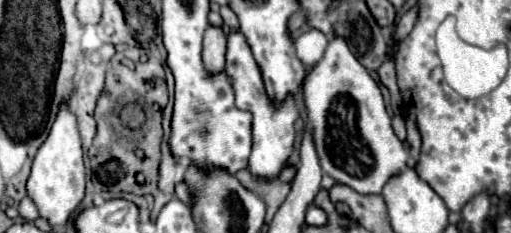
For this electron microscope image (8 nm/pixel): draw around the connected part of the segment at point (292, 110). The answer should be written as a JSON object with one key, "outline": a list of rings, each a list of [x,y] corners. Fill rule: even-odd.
{"outline":[[[231,31],[227,35],[227,63],[225,63],[227,75],[233,79],[235,89],[235,105],[243,111],[249,111],[253,115],[253,149],[249,157],[249,171],[257,177],[277,179],[277,175],[283,169],[283,163],[293,151],[295,141],[295,129],[293,123],[299,117],[299,109],[293,101],[293,97],[287,97],[279,107],[275,107],[269,97],[265,95],[261,71],[253,59],[251,47],[241,31]]]}

